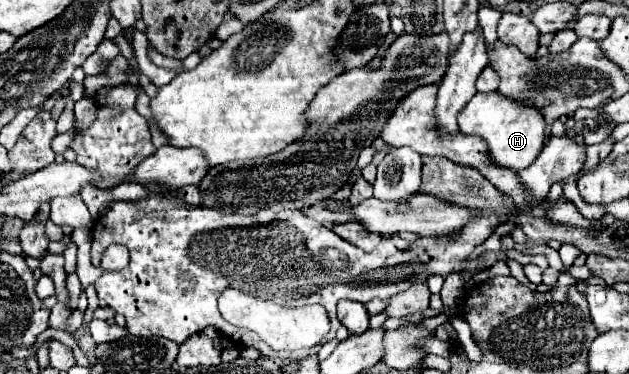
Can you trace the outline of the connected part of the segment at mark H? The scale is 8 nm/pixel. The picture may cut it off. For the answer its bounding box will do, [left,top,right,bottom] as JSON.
[457,91,545,171]

